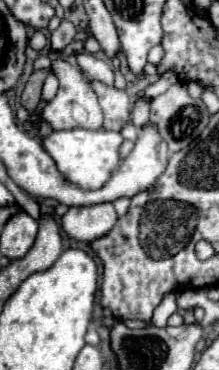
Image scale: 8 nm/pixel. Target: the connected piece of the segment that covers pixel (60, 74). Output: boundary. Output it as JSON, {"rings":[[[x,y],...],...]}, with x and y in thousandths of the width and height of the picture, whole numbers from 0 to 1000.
{"rings":[[[247,162],[237,168],[237,200],[265,211],[274,238],[256,265],[201,286],[192,297],[192,324],[210,324],[237,351],[311,351],[311,346],[402,346],[402,351],[447,351],[466,346],[466,297],[447,281],[447,265],[420,243],[420,216],[356,189],[347,178],[311,173],[301,162]]]}

